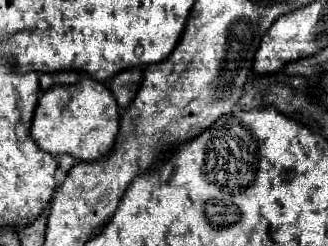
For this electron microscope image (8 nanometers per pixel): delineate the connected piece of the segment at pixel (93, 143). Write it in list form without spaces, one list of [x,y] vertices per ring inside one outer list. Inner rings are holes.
[[[83,77],[75,85],[53,85],[39,97],[31,123],[31,139],[51,155],[67,153],[77,161],[99,159],[113,147],[119,129],[119,115],[121,109],[105,83]]]

